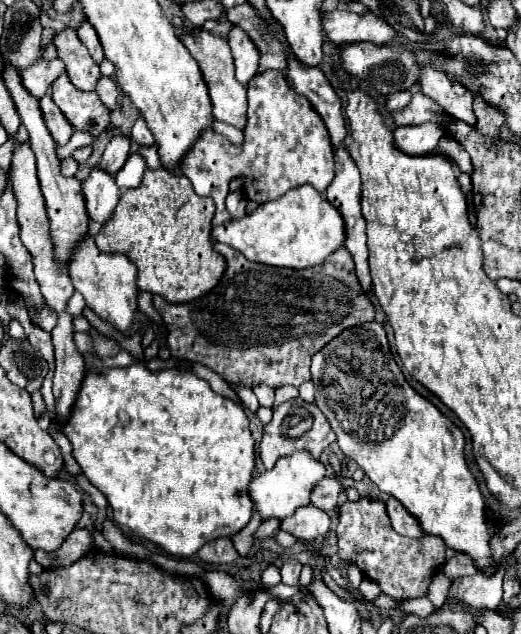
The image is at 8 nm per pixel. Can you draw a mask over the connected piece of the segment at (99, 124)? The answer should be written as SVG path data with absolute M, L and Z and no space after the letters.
M61 74L53 82L51 98L77 132L89 132L97 138L109 126L109 108L95 92L77 90L67 74Z

